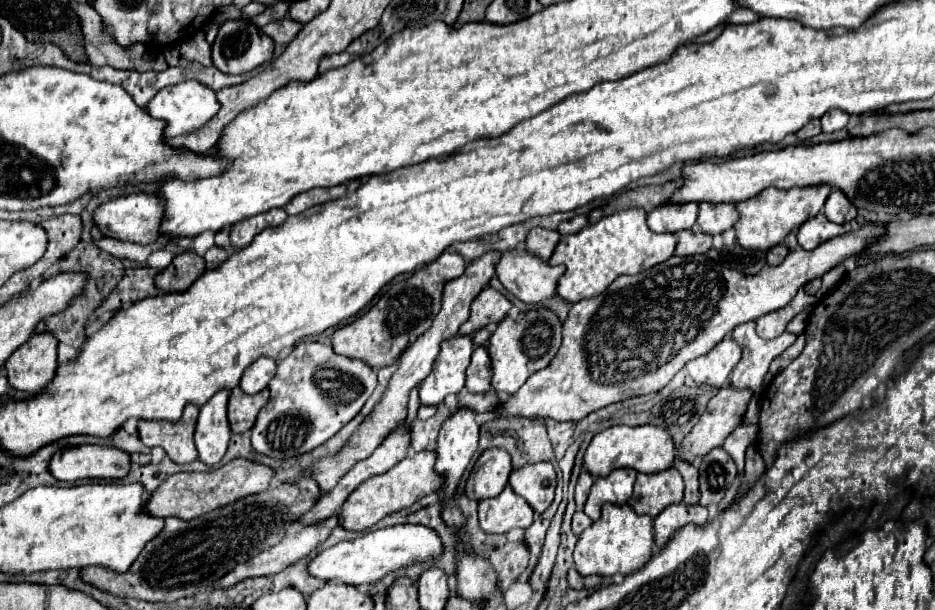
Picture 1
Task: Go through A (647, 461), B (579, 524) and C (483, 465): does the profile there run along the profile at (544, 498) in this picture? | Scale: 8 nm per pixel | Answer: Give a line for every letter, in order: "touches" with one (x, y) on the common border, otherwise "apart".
A: apart
B: apart
C: touches (509, 476)

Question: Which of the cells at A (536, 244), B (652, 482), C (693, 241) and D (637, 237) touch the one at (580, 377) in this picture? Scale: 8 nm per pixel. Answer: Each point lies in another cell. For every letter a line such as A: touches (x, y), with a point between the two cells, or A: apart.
A: apart
B: apart
C: touches (690, 255)
D: touches (618, 277)

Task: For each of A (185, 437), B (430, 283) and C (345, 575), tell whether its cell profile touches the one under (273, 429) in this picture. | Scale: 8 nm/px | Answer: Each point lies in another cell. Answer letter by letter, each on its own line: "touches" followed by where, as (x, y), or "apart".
A: apart
B: touches (351, 357)
C: apart

